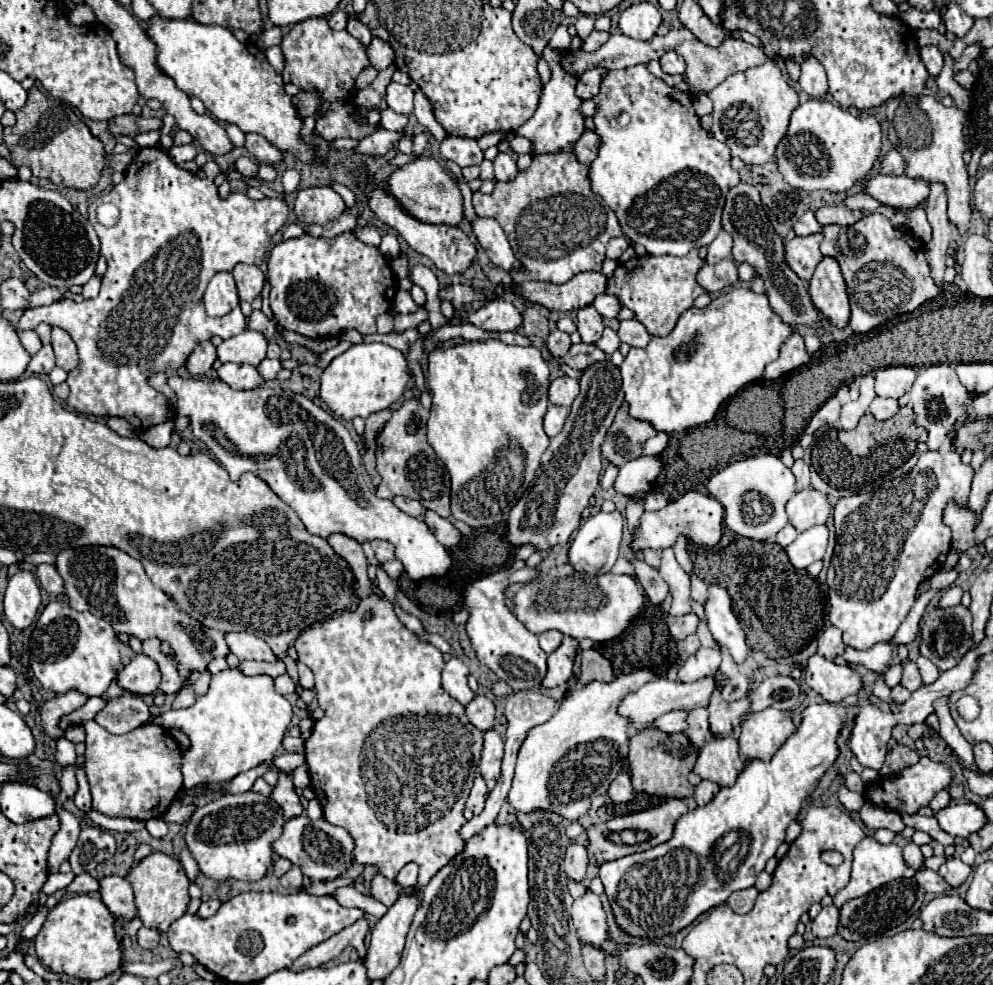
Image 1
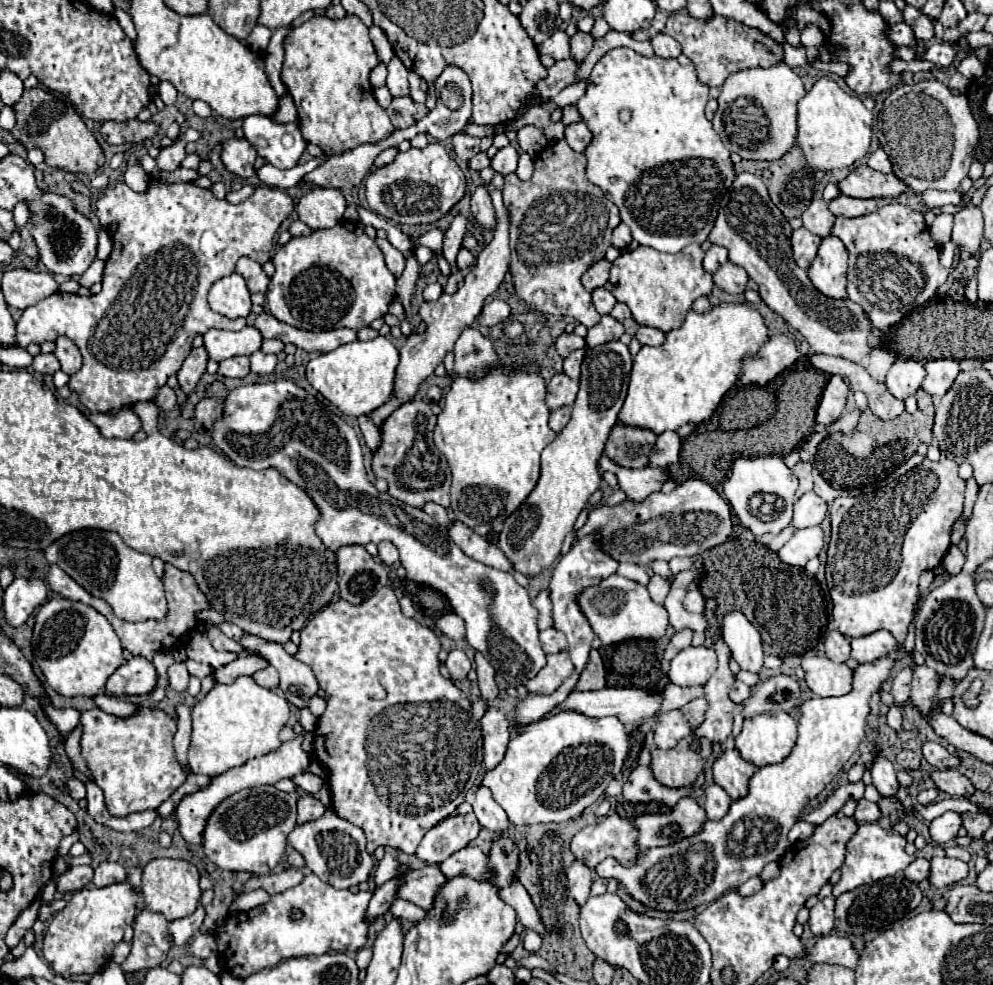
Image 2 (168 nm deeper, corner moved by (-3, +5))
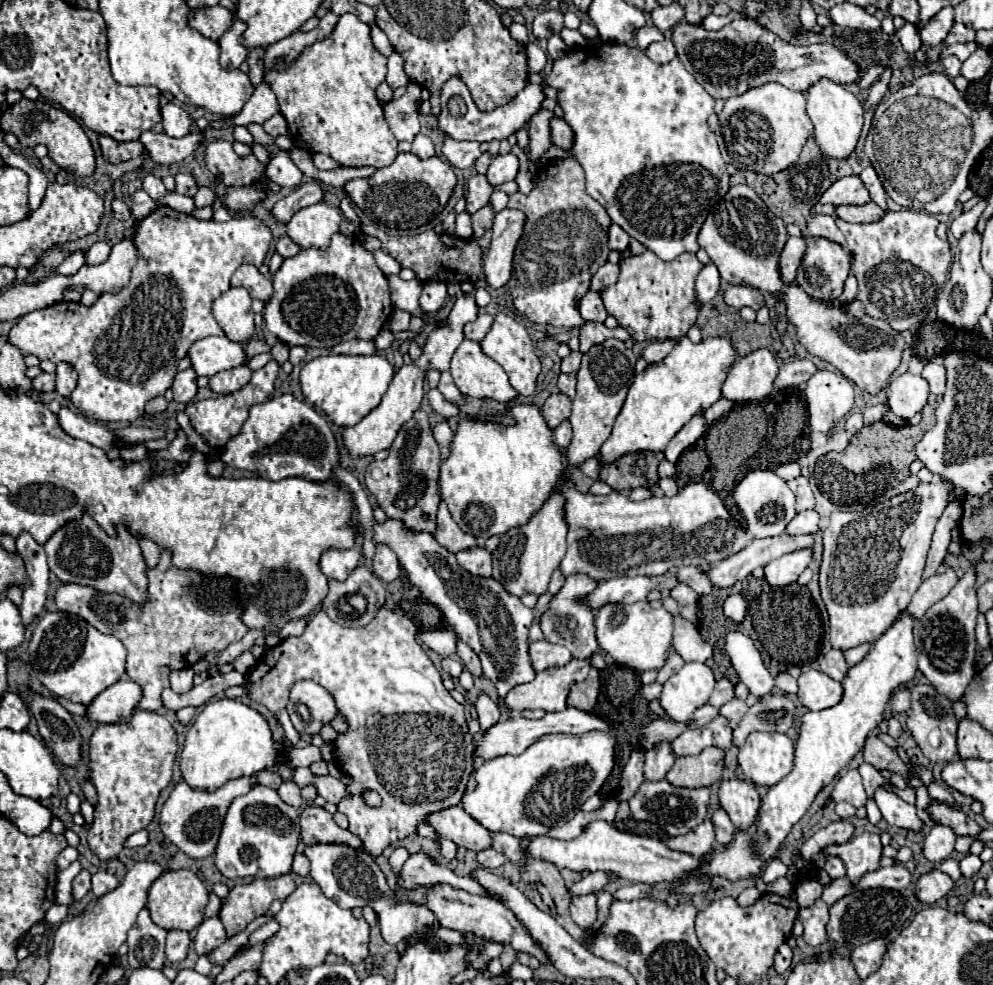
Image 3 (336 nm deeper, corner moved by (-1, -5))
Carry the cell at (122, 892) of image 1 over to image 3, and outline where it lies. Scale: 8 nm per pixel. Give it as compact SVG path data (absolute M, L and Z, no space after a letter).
M100 870L100 872L96 872L96 874L92 876L92 892L94 892L96 898L108 894L108 892L114 890L116 886L118 886L118 880L116 880L112 874L108 874L106 870Z

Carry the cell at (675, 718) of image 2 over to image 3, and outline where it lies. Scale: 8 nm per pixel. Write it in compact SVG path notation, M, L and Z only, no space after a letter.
M662 742L656 748L646 752L646 764L644 764L644 778L650 782L658 782L664 780L664 776L668 774L668 770L674 764L674 756L670 750L670 742Z

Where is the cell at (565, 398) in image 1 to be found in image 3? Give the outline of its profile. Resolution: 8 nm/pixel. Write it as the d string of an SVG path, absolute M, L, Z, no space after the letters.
M552 394L544 406L542 406L542 416L548 424L550 430L554 430L562 420L570 416L570 398L566 394Z

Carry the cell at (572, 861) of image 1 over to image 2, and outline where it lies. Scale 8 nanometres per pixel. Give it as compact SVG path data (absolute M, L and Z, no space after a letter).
M574 860L574 864L566 872L568 876L568 890L572 898L578 904L584 904L586 898L590 896L590 884L592 884L592 872L582 860Z

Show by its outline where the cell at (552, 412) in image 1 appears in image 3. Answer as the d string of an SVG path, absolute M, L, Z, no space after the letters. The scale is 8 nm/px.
M564 420L564 422L554 430L554 444L566 448L566 446L570 444L570 440L572 440L572 426L570 426L568 420Z

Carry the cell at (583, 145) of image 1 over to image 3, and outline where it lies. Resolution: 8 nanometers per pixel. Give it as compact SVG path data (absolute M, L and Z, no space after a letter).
M552 116L550 120L550 136L552 136L552 144L556 144L562 150L570 150L572 148L572 128L562 120Z

